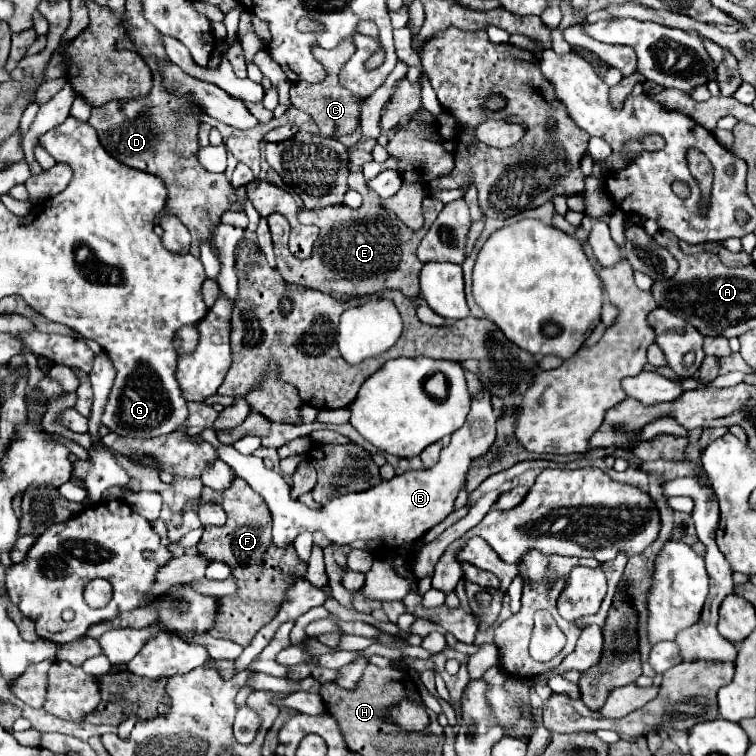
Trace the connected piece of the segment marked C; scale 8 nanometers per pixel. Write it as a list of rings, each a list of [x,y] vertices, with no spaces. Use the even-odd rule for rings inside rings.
[[[328,71],[328,77],[322,83],[311,84],[305,81],[297,81],[292,83],[289,90],[292,105],[298,107],[300,111],[306,111],[308,115],[314,117],[316,125],[320,127],[322,135],[326,137],[340,137],[340,135],[348,135],[358,121],[360,115],[360,97],[354,97],[350,91],[346,91],[344,87],[340,87],[338,83],[338,71],[336,75],[332,75],[332,71]]]

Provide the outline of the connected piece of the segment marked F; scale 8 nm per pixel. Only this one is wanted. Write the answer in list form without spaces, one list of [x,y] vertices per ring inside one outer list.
[[[234,477],[232,485],[228,489],[216,491],[210,487],[202,487],[202,493],[198,499],[190,499],[190,507],[200,507],[204,503],[216,503],[220,505],[228,521],[220,527],[204,527],[204,535],[198,541],[198,551],[204,553],[210,559],[222,561],[232,567],[232,575],[236,577],[240,589],[236,595],[220,597],[220,611],[218,621],[210,629],[212,637],[232,639],[240,645],[250,645],[254,635],[270,623],[276,613],[280,611],[280,605],[292,587],[292,583],[306,575],[308,565],[298,559],[298,553],[294,547],[278,549],[272,543],[272,515],[266,505],[266,501],[246,485],[240,477]]]

